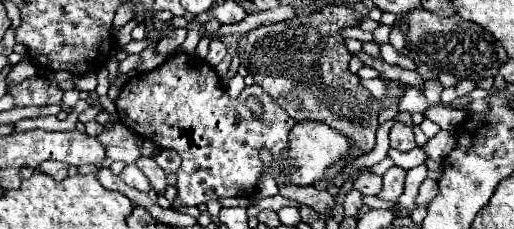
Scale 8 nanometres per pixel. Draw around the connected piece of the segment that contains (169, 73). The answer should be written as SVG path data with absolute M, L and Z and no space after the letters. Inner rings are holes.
M174 53L170 59L166 57L166 63L158 69L128 79L116 99L116 111L128 129L150 139L156 147L170 147L180 155L182 165L176 171L178 197L172 201L172 209L220 197L250 199L262 175L260 149L268 147L274 159L278 159L296 123L284 109L274 105L258 85L246 87L242 95L232 101L216 71L202 61L202 57L188 53ZM252 95L266 97L258 99L264 109L260 117L254 117L248 109L248 97Z

